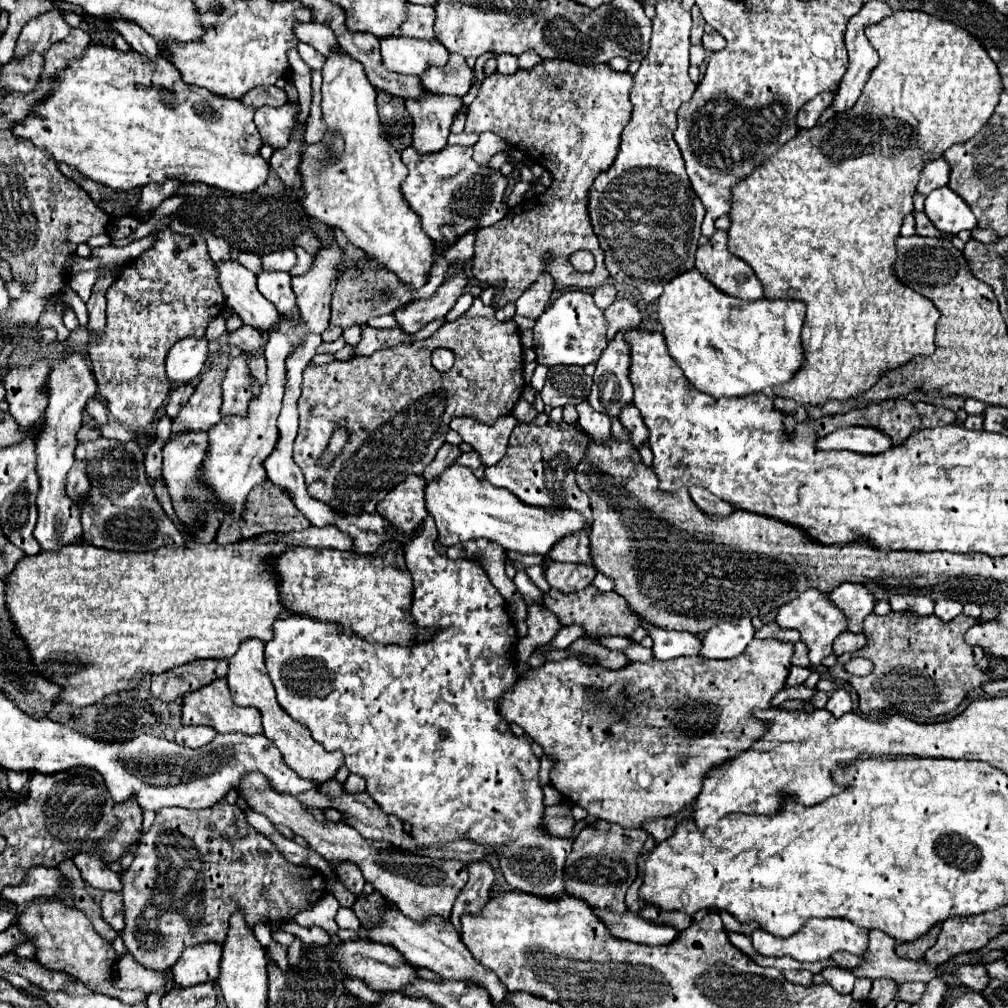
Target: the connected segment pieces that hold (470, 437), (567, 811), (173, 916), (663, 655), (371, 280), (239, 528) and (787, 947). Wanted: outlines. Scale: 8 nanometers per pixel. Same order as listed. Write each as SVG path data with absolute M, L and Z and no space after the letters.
M501 416L493 426L479 424L471 418L455 418L449 426L481 456L481 464L485 468L493 466L501 456L505 456L507 440L517 420L513 416Z
M551 806L551 808L545 808L545 816L543 816L543 824L545 824L545 830L549 832L549 836L563 836L563 838L569 838L571 836L571 830L575 826L575 820L573 820L573 814L571 814L571 808L565 808L565 806Z
M221 800L215 808L187 810L163 808L147 834L141 836L137 854L129 870L121 874L123 900L125 900L125 928L121 938L127 952L145 968L169 970L183 954L185 948L205 942L223 942L229 932L229 918L241 910L249 928L257 922L275 924L293 922L295 916L317 904L327 892L325 876L309 866L297 866L285 860L275 844L257 832L245 818L237 804Z
M643 620L643 624L649 630L649 636L653 638L653 654L657 660L671 660L679 656L699 656L703 642L699 636L691 632L667 632L661 628L655 628Z
M453 224L451 226L443 226L441 234L443 234L445 240L443 242L433 242L433 266L431 266L431 270L427 274L425 286L421 286L419 290L411 288L411 284L403 284L395 272L379 266L377 260L373 260L367 254L363 254L359 264L341 268L341 272L337 276L335 290L333 290L333 298L331 298L331 320L329 320L329 326L331 328L339 326L341 330L347 330L351 326L363 326L363 324L367 324L369 318L393 314L397 308L403 308L409 302L419 300L419 298L431 298L437 292L437 288L445 282L447 270L451 266L445 260L443 252L449 250L455 244L455 240L457 240L457 232L455 232Z
M267 482L267 488L255 488L255 492L251 492L249 500L247 500L247 512L243 514L243 520L225 520L217 532L215 542L225 546L231 542L239 542L251 536L259 536L263 532L295 532L295 530L303 530L307 528L307 518L299 516L297 508L291 504L291 500L287 500L287 496L283 496L283 492L279 492L279 488L275 488L271 482Z
M815 918L809 920L799 932L795 932L795 936L789 936L787 940L779 940L775 936L767 936L767 932L763 930L755 930L751 942L753 948L763 956L791 956L801 962L817 962L817 960L829 960L835 952L863 954L869 946L869 930L855 926L851 920L845 918Z

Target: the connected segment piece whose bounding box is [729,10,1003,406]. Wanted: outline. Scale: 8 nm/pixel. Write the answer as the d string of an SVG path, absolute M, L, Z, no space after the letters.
M897 10L887 20L881 20L879 24L873 24L867 28L867 38L873 44L873 48L879 52L879 64L871 72L855 108L831 118L825 126L815 126L809 130L803 130L803 136L799 140L791 140L787 148L781 148L771 156L771 160L765 160L763 168L757 168L747 180L741 180L735 186L733 192L733 206L729 212L731 228L729 228L729 250L745 260L753 270L755 276L761 280L765 288L767 298L781 298L781 300L801 300L807 304L807 320L803 326L803 350L805 350L805 364L793 376L791 384L783 384L783 388L773 388L775 396L791 398L797 404L825 404L825 400L847 400L855 398L859 392L865 392L865 388L871 388L875 380L889 368L901 366L909 362L913 356L929 356L935 352L935 324L939 320L939 310L933 306L933 302L919 292L905 286L895 276L895 262L897 262L897 238L901 236L901 224L907 214L913 212L913 194L917 190L919 176L927 162L937 160L943 156L947 148L953 144L965 142L973 138L991 118L999 96L1003 92L1001 74L997 64L991 60L983 44L965 28L951 24L947 20L941 20L937 16L931 16L921 10Z

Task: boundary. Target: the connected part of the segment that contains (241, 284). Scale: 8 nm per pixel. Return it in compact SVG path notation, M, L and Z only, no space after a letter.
M223 260L215 264L215 270L227 304L241 316L245 324L265 332L275 328L279 312L265 296L261 296L251 270L243 268L237 260Z

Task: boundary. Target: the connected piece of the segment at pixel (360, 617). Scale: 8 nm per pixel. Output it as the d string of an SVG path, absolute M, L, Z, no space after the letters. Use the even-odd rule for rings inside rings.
M387 542L369 556L355 556L355 552L331 548L287 548L279 556L269 556L265 564L279 572L279 602L293 614L343 626L375 644L403 646L413 640L427 640L413 626L409 614L413 580L403 560L403 546L397 542ZM389 550L395 552L395 560L385 566L383 556Z

